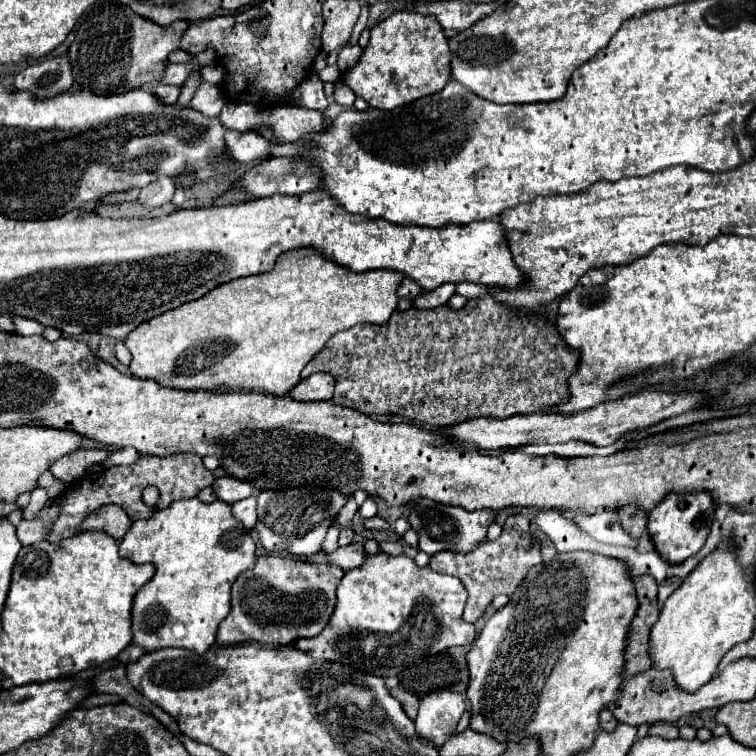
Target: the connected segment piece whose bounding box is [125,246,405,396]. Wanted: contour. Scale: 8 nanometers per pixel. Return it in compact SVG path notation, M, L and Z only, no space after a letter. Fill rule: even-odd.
M307 246L307 248L297 248L291 252L283 252L275 264L275 268L271 272L265 274L255 274L255 276L245 276L241 280L233 280L229 284L223 284L221 288L215 288L213 292L209 292L205 298L201 300L193 300L189 304L183 304L181 308L175 308L173 312L165 312L153 320L147 320L145 324L137 326L127 338L125 338L125 346L131 352L131 370L137 376L173 376L173 384L189 384L189 388L193 390L213 390L217 386L231 386L231 388L263 388L271 394L285 394L289 392L293 386L299 384L299 374L305 368L305 364L325 348L327 340L341 332L347 330L355 324L361 322L369 322L369 324L387 324L389 316L395 312L397 304L399 304L399 296L397 296L397 288L401 284L401 280L405 278L405 274L397 272L397 270L369 270L369 272L353 272L349 268L343 268L341 264L335 264L333 260L325 258L323 254L315 252L315 248Z

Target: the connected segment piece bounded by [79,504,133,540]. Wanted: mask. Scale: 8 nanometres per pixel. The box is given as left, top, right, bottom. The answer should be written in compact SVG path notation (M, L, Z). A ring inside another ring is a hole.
M105 504L105 506L97 508L97 512L91 512L91 516L85 518L85 522L81 524L79 532L105 530L115 540L121 540L129 532L131 524L133 524L133 520L127 516L127 512L121 506Z

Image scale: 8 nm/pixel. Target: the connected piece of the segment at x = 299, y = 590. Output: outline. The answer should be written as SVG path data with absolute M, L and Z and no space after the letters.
M259 556L253 570L243 572L231 592L231 612L217 630L217 644L257 642L283 648L299 638L313 638L327 626L335 604L337 586L345 570L331 564L315 564L295 556Z

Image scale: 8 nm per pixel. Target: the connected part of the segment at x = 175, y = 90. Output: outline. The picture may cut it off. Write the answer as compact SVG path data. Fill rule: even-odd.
M155 84L151 88L151 94L155 94L161 102L165 104L177 104L179 94L181 94L182 87L167 85L167 84Z

